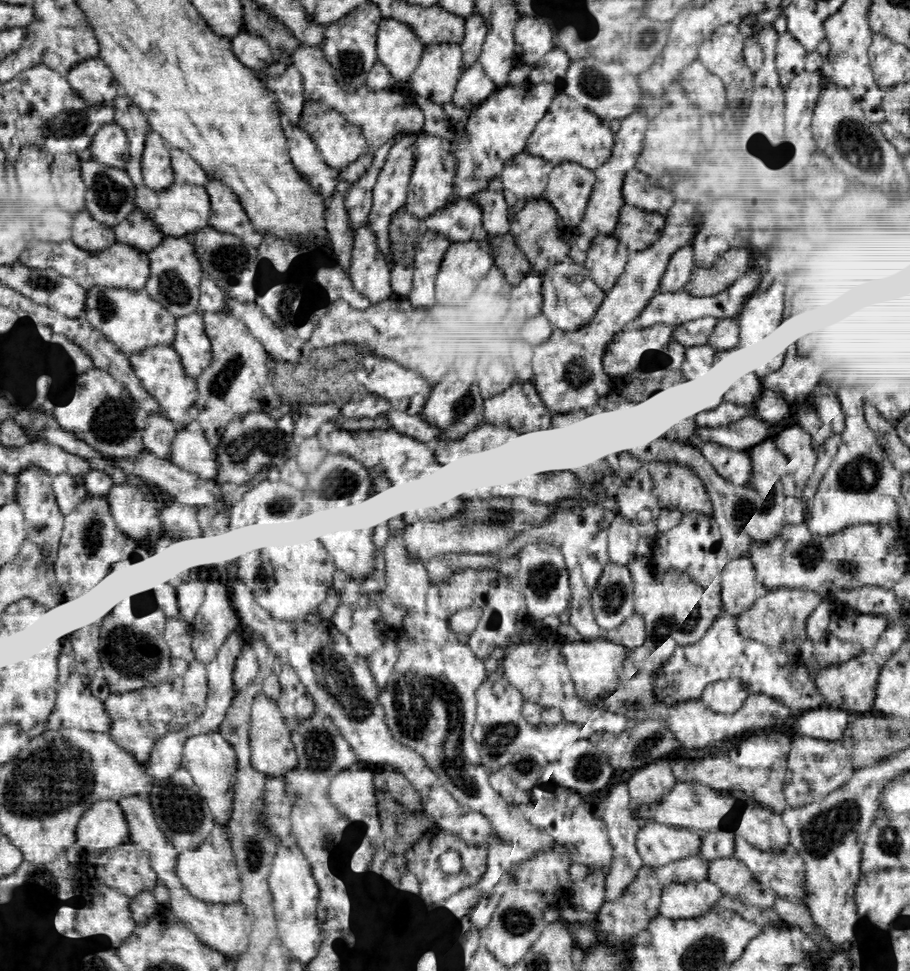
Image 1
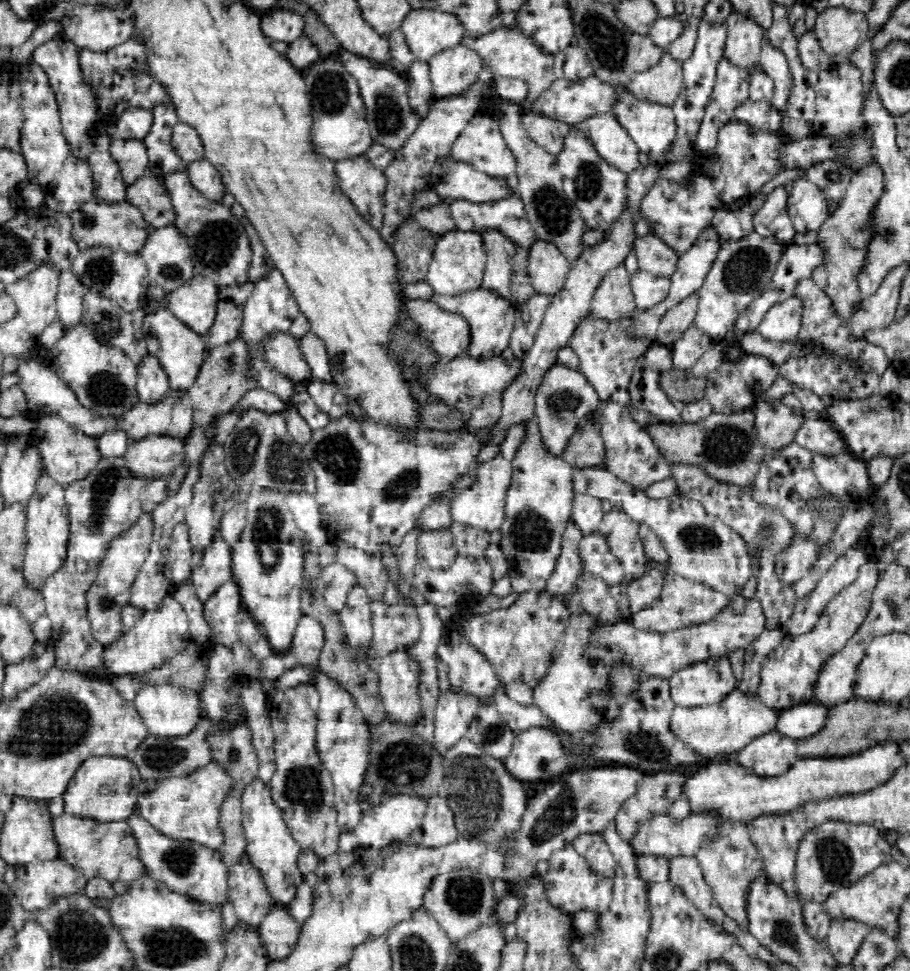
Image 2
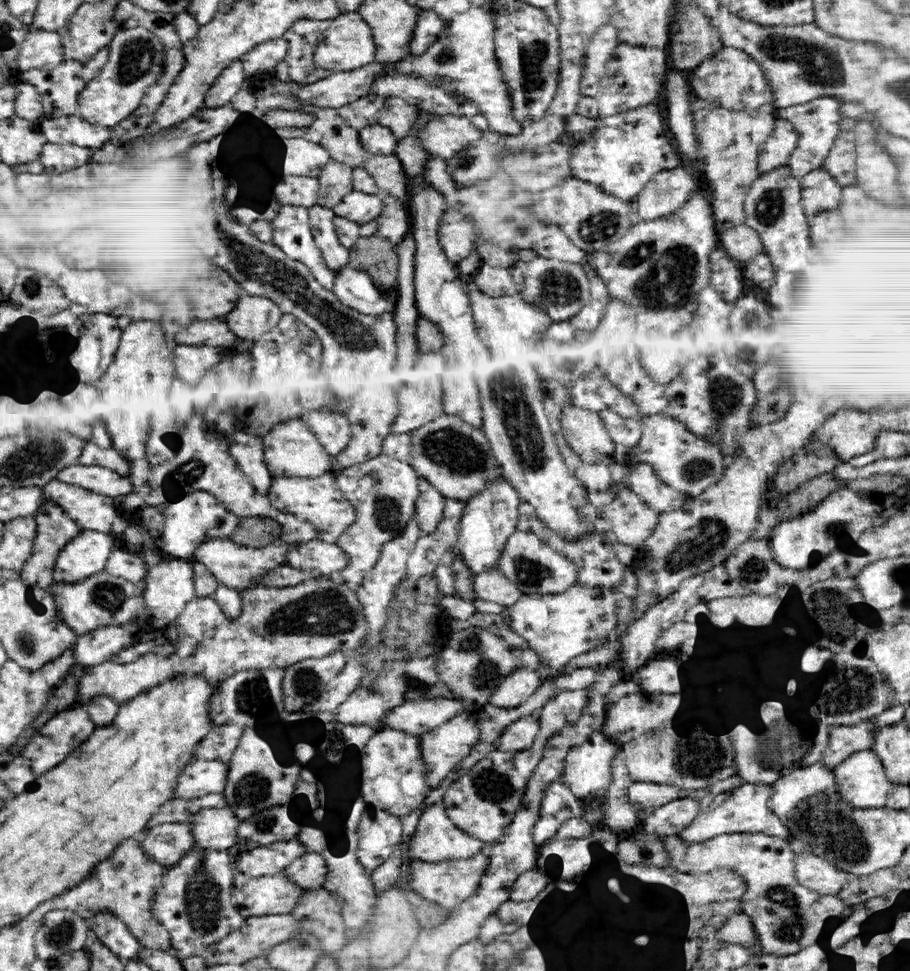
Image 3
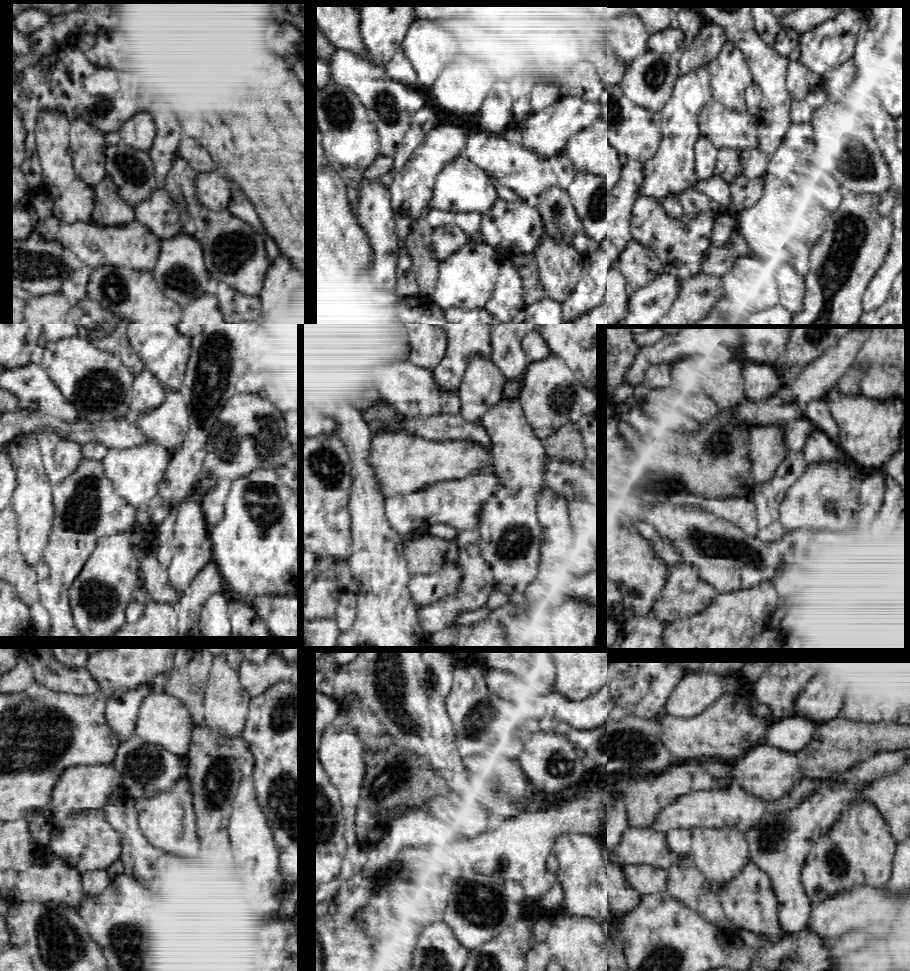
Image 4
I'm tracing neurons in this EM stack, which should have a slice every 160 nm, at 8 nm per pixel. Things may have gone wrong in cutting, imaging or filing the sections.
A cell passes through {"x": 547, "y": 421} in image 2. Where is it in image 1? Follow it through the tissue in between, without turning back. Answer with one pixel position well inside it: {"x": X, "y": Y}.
{"x": 567, "y": 373}

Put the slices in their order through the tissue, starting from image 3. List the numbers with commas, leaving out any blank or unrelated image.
3, 1, 4, 2

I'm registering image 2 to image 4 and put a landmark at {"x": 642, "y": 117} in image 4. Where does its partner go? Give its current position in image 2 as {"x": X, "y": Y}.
{"x": 654, "y": 104}

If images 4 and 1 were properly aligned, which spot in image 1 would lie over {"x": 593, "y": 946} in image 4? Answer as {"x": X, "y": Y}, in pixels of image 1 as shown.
{"x": 633, "y": 948}

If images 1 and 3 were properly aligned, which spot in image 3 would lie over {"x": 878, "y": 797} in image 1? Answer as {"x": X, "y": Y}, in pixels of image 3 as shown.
{"x": 746, "y": 19}

